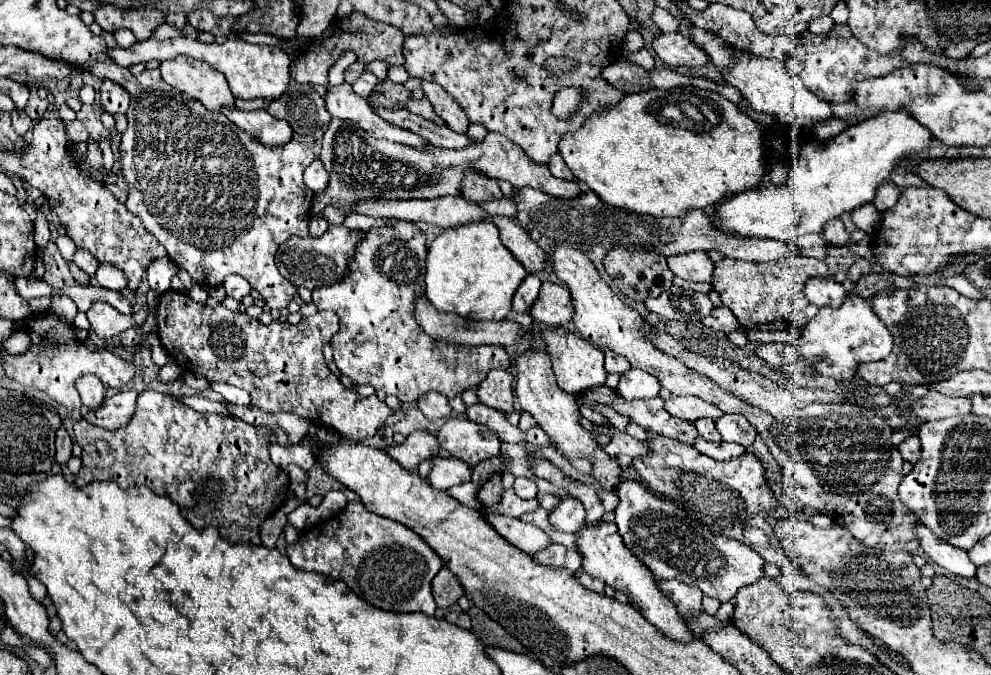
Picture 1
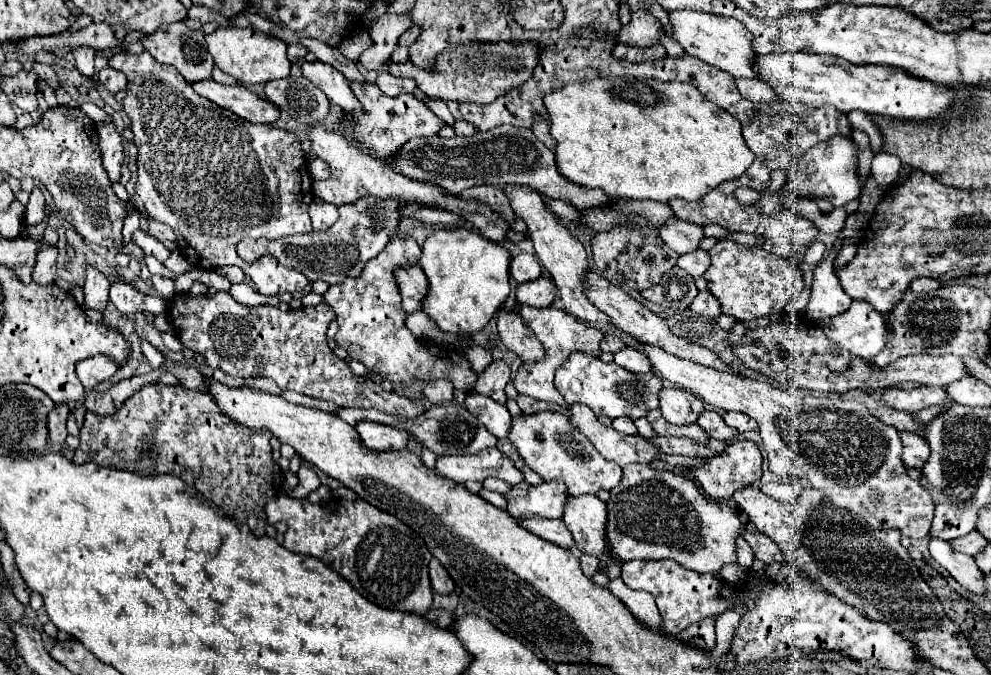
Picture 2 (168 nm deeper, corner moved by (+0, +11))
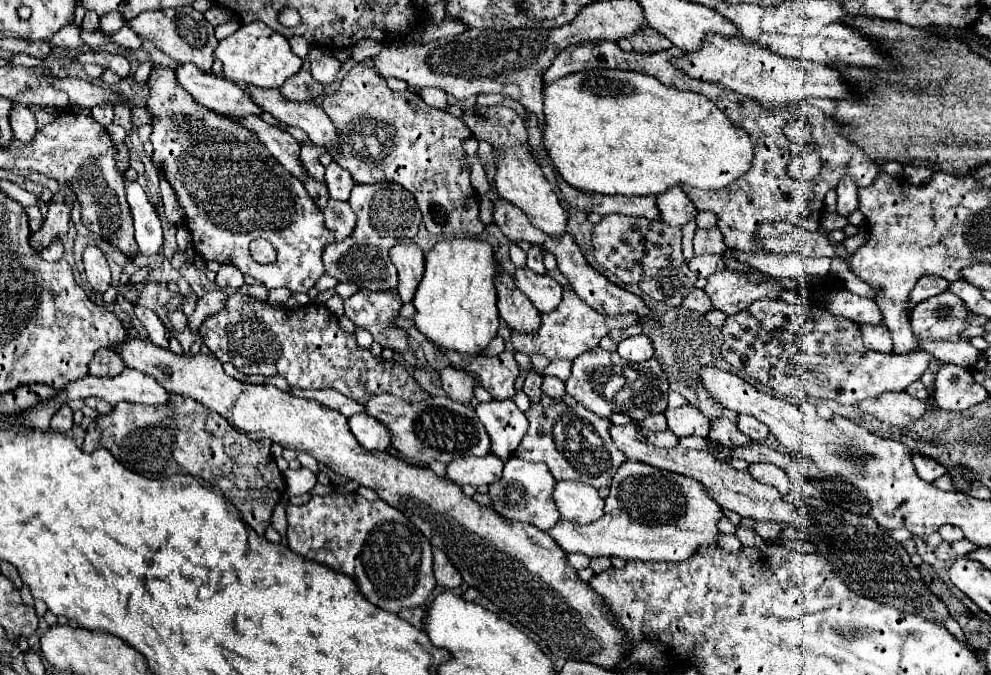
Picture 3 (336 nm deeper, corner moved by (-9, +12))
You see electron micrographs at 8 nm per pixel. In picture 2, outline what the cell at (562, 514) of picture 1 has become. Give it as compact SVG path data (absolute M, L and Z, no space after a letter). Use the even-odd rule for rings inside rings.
M521 481L505 493L505 499L507 513L515 519L529 519L533 515L561 519L561 507L567 499L567 487L563 481L545 481L535 487Z

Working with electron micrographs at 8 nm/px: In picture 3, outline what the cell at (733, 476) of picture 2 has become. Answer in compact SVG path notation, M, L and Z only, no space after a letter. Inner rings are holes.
M758 462L758 464L750 464L750 474L762 482L762 484L770 484L774 486L780 494L788 494L792 490L792 480L788 478L788 474L774 466L774 464L764 464L764 462Z

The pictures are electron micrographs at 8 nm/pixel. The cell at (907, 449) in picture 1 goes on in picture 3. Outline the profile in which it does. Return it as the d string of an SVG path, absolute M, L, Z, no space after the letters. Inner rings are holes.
M912 454L912 462L916 466L918 476L926 482L932 482L934 478L946 474L946 466L942 466L940 462L934 462L932 458L926 458L924 454Z

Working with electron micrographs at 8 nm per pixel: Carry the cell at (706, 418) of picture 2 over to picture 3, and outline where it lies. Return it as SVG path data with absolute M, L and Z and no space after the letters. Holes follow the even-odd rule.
M718 416L718 418L712 418L712 428L710 428L710 434L708 434L710 440L714 442L720 442L724 446L744 446L744 444L750 444L750 438L746 438L738 428L736 424L732 424L728 418L724 416Z

